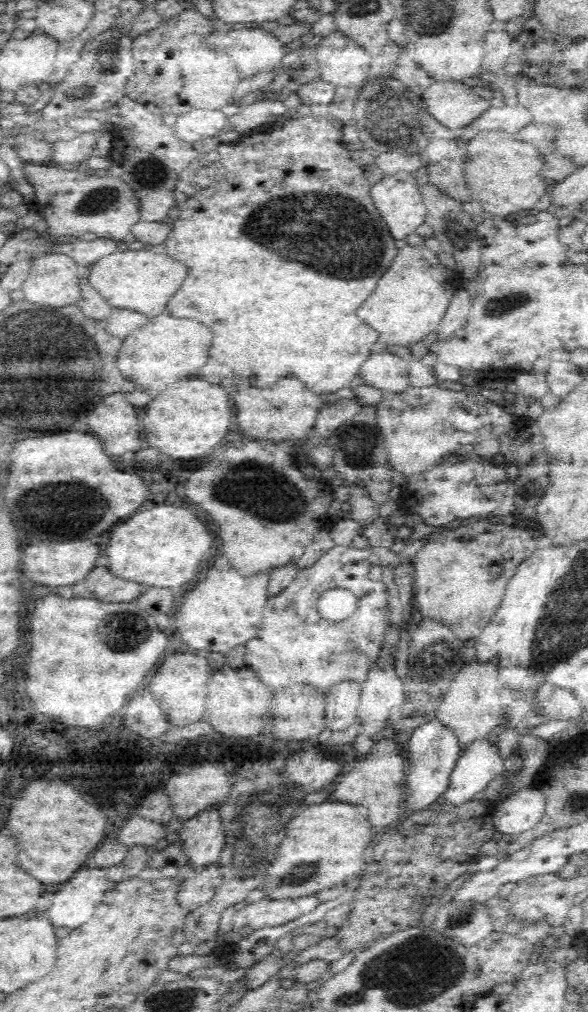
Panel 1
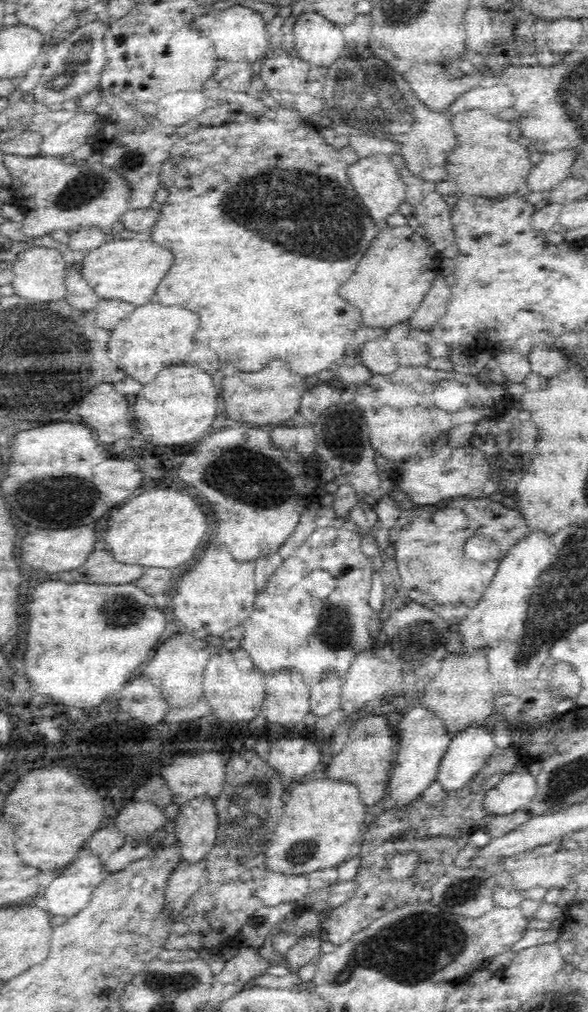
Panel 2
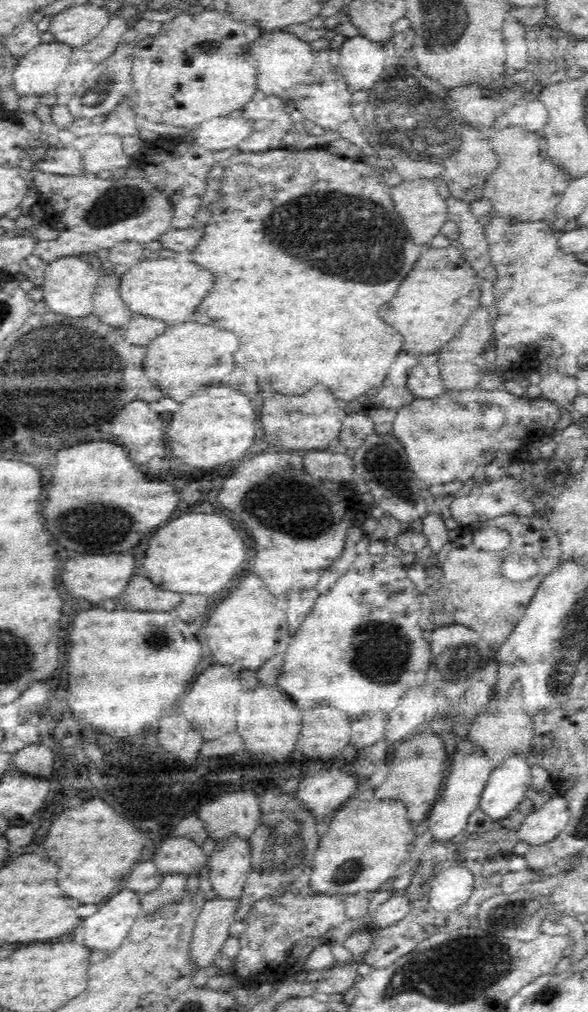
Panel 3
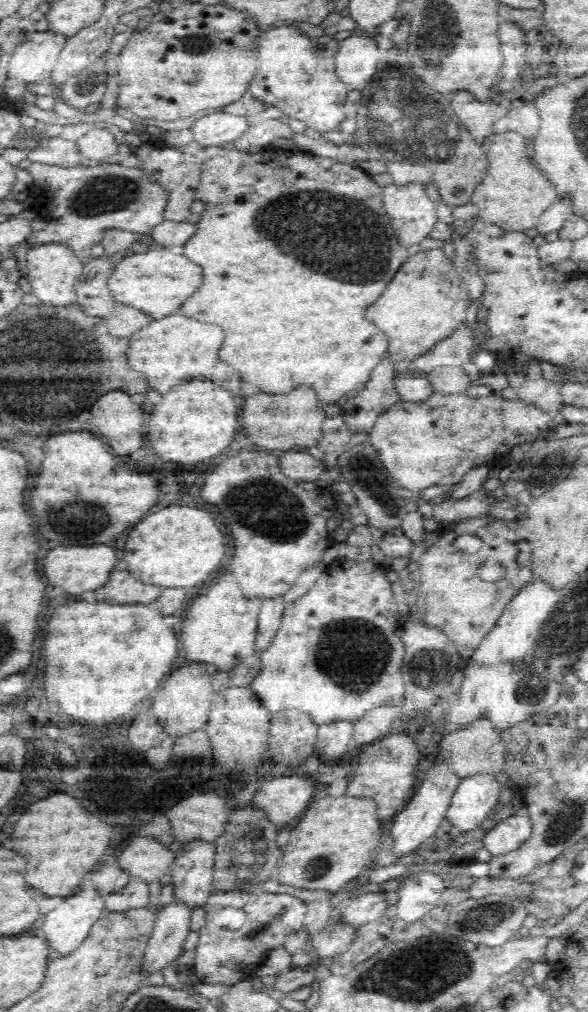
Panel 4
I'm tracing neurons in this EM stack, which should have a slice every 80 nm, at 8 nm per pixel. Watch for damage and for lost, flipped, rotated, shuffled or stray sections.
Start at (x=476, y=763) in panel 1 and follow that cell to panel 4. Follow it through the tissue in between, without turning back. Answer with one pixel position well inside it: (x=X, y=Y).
(x=477, y=794)

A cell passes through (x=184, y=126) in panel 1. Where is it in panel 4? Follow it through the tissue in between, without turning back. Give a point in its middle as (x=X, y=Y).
(x=212, y=129)

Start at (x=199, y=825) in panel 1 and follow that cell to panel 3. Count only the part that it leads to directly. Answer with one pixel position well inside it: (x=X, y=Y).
(x=229, y=865)

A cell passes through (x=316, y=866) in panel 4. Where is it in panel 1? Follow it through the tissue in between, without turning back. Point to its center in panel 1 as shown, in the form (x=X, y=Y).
(x=326, y=844)

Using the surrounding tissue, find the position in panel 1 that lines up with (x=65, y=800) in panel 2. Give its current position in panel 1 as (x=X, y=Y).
(x=70, y=819)

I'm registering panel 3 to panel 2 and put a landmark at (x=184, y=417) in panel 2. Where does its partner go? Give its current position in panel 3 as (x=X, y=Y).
(x=218, y=438)

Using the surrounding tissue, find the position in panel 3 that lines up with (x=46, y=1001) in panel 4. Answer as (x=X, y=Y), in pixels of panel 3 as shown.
(x=86, y=1011)

